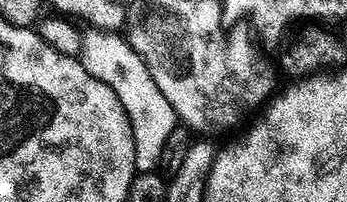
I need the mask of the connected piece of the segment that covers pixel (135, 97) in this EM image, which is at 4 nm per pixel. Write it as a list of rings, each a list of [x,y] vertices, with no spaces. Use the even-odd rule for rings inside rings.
[[[89,27],[81,33],[79,58],[83,69],[87,69],[91,77],[106,83],[115,93],[115,97],[119,97],[133,130],[135,165],[138,172],[157,171],[164,142],[179,126],[179,120],[171,109],[171,101],[167,101],[167,97],[163,97],[163,93],[159,90],[159,85],[155,85],[155,77],[151,77],[143,57],[139,57],[135,49],[131,49],[124,34]]]

